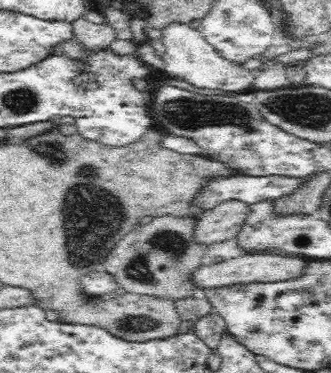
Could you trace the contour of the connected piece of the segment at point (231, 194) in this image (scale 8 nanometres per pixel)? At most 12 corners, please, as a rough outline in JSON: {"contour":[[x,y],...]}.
{"contour":[[219,177],[196,197],[203,211],[291,193],[300,178]]}

